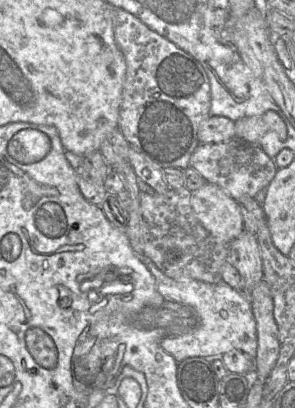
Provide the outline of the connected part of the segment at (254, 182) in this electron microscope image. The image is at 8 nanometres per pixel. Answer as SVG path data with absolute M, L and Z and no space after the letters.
M239 138L227 142L199 144L190 158L190 167L195 169L208 183L216 184L235 200L243 197L255 197L274 178L278 167L275 160L270 158L257 144L249 143Z

